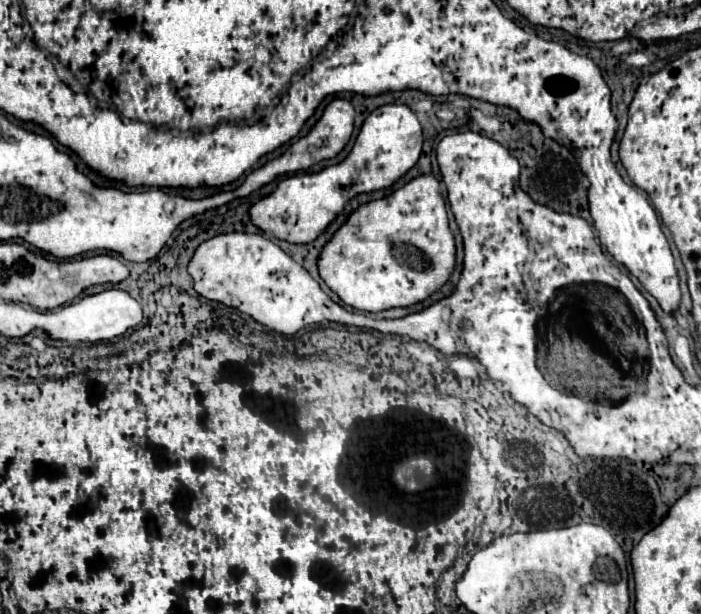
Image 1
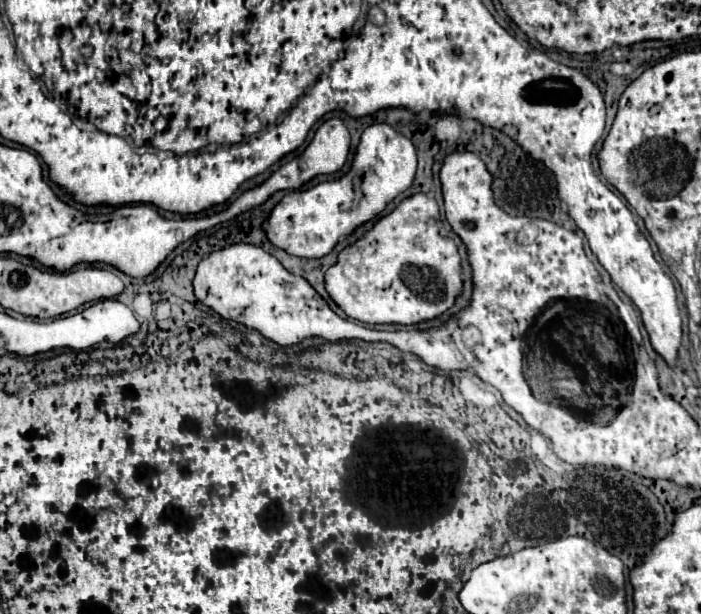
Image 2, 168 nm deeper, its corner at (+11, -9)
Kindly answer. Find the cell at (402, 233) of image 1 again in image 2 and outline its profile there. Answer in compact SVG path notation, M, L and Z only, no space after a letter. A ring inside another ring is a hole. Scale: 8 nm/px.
M415 193L403 199L389 215L381 217L365 237L347 245L339 255L337 263L331 265L325 273L325 289L331 299L355 321L361 323L397 323L397 325L413 325L425 319L433 319L445 313L455 297L463 289L461 279L461 257L451 239L441 237L439 233L439 206L427 193Z

